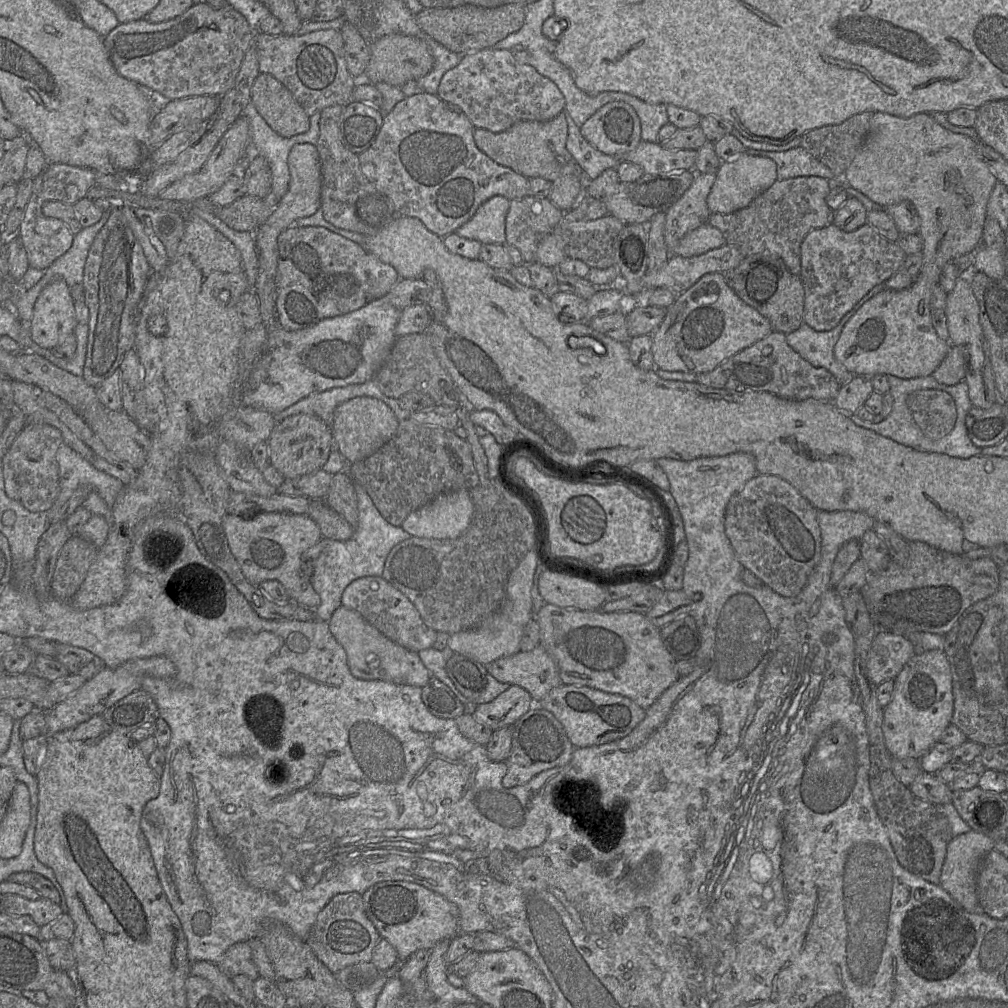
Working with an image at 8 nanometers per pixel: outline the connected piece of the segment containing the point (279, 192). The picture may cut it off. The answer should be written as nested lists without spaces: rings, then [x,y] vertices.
[[[250,101],[243,115],[249,124],[252,148],[255,153],[260,154],[267,161],[271,172],[271,191],[280,201],[286,194],[290,182],[288,166],[290,150],[297,144],[316,145],[319,138],[320,112],[309,116],[308,131],[290,138],[281,137],[274,132]]]

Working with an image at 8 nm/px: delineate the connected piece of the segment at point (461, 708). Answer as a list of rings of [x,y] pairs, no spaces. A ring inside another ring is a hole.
[[[431,676],[427,684],[421,689],[423,703],[437,717],[456,719],[470,709],[444,683],[434,676]]]

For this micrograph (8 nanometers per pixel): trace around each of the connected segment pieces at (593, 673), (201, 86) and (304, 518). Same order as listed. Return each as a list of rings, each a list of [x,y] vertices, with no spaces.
[[[546,603],[536,616],[540,627],[540,644],[554,659],[563,684],[583,685],[628,697],[644,710],[648,709],[678,680],[675,660],[666,649],[660,629],[638,612],[603,612],[563,608]]]
[[[198,2],[194,3],[183,14],[165,22],[151,23],[142,18],[128,23],[119,24],[103,38],[103,44],[117,73],[149,91],[154,97],[156,97],[158,106],[161,101],[184,99],[194,96],[222,96],[228,92],[235,83],[243,58],[249,47],[254,42],[256,32],[257,30],[253,29],[247,20],[233,7],[214,9],[205,2]]]
[[[254,511],[244,516],[226,514],[222,524],[229,548],[244,576],[252,585],[258,587],[264,581],[277,580],[286,589],[290,597],[289,601],[313,610],[319,606],[320,597],[313,588],[311,580],[303,574],[301,564],[302,554],[322,539],[319,526],[309,515]]]

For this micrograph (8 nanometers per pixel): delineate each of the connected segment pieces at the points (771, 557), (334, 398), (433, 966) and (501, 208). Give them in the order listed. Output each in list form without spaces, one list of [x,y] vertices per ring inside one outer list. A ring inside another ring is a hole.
[[[758,474],[732,496],[725,513],[725,533],[744,569],[784,597],[797,596],[820,560],[818,510],[789,482]]]
[[[374,379],[361,384],[351,384],[313,393],[285,410],[275,414],[276,423],[296,414],[311,414],[331,426],[336,407],[352,398],[368,396],[383,401],[399,421],[410,418],[410,412],[400,407],[398,399],[385,395]]]
[[[451,939],[438,942],[430,951],[428,963],[424,970],[424,977],[429,991],[436,1000],[447,1001],[454,1004],[475,1004],[481,1007],[479,998],[469,993],[464,987],[456,988],[447,979],[447,966],[445,953]]]
[[[493,196],[480,205],[475,214],[455,233],[461,237],[477,240],[481,244],[506,244],[505,218],[510,200]]]

